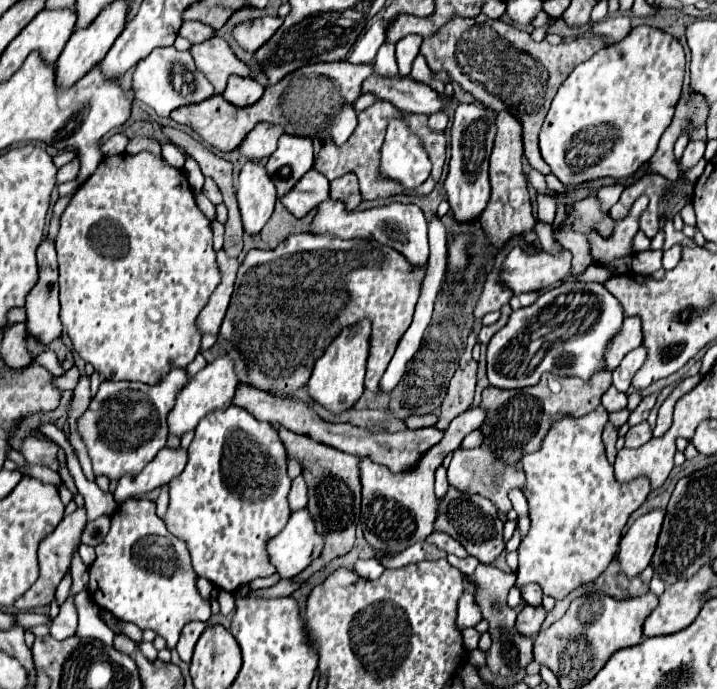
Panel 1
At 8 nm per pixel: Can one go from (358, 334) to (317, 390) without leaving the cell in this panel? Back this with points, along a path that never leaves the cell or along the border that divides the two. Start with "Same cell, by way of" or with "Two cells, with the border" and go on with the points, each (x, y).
Same cell, by way of (335, 385)

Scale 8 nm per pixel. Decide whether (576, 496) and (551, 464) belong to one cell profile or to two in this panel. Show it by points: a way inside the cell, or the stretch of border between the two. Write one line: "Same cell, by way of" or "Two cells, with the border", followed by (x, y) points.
Same cell, by way of (566, 480)

